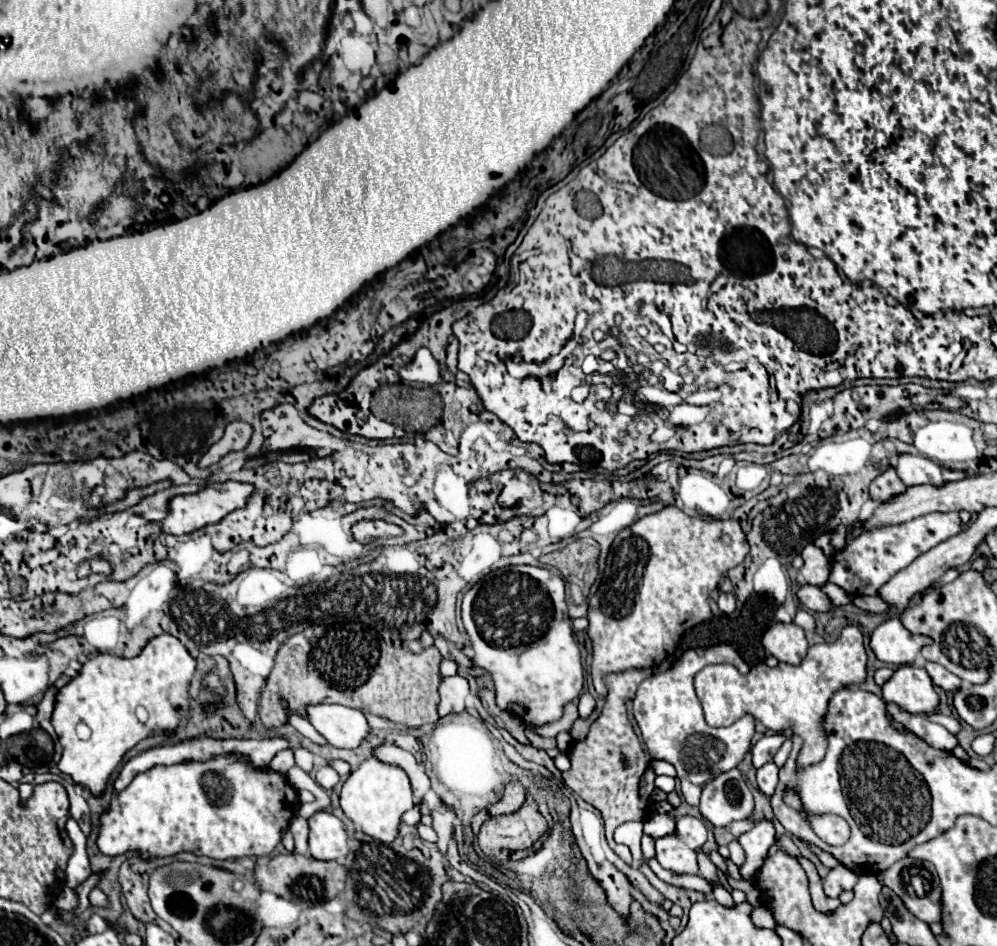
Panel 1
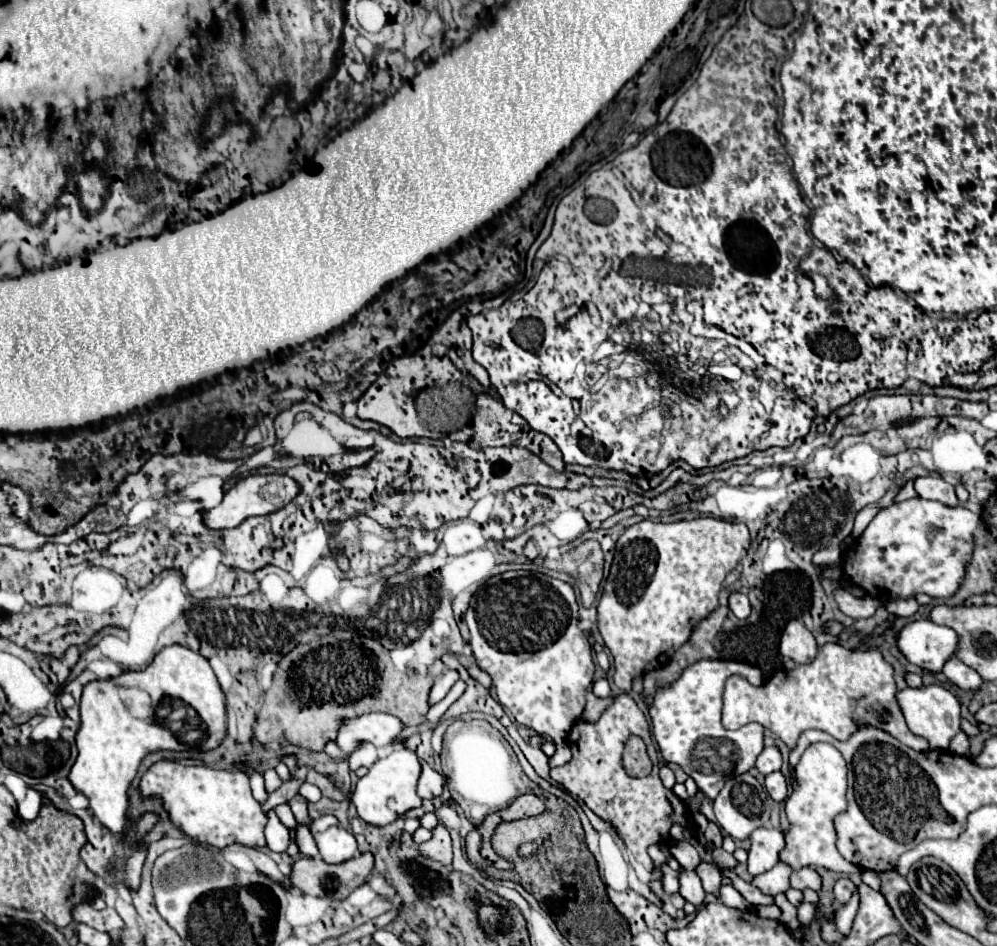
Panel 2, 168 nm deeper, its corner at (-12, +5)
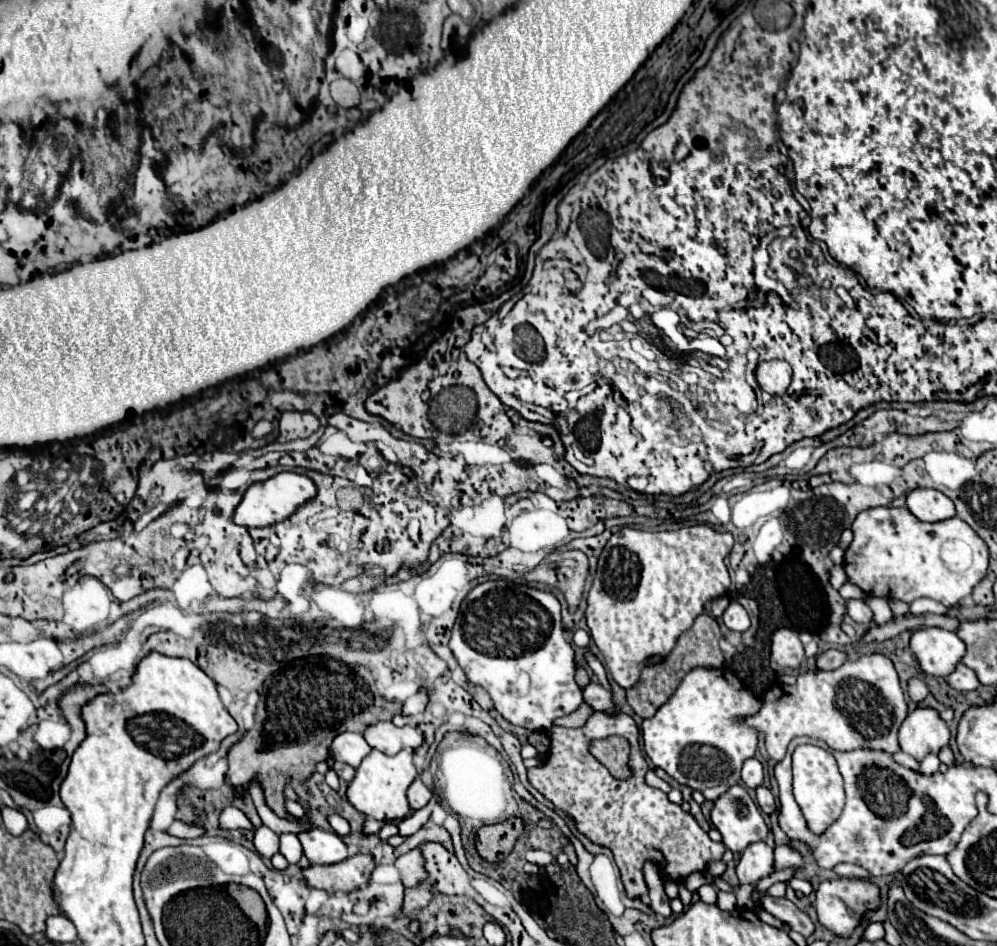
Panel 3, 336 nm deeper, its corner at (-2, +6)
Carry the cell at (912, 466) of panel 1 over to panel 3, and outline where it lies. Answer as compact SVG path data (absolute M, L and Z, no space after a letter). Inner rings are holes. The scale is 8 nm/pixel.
M934 488L910 490L906 496L906 506L910 508L910 512L916 518L920 518L924 522L940 522L940 520L952 518L956 514L950 498Z

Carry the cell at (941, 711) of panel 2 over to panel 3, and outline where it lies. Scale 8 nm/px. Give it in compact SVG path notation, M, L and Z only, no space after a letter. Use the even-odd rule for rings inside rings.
M918 706L912 710L898 732L898 740L904 752L922 760L930 752L938 752L950 740L950 728L940 718L940 712L934 708Z

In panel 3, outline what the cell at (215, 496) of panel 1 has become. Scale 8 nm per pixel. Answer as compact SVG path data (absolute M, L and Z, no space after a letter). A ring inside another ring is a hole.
M282 472L264 482L254 482L242 496L240 504L234 510L234 522L240 526L270 526L288 518L300 504L316 496L316 486L310 478L296 472Z

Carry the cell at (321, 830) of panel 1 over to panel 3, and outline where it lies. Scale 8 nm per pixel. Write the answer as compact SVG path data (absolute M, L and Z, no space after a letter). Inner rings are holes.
M316 826L298 832L298 840L304 846L304 856L310 864L336 864L348 858L348 848L336 832L326 832Z

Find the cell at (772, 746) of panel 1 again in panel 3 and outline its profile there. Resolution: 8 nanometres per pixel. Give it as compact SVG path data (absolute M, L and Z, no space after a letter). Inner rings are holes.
M748 758L744 762L744 768L742 768L742 780L744 780L744 784L748 788L758 788L762 784L762 778L764 778L762 764L756 758Z

